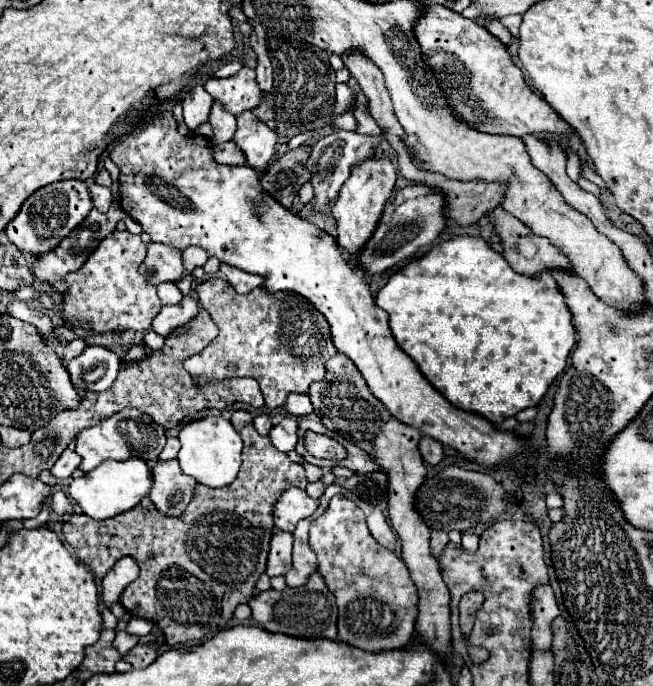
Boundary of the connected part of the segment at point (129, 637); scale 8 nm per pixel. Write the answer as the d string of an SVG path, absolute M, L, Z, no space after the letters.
M121 630L121 632L117 632L117 636L115 636L115 640L113 640L113 646L115 646L121 654L127 654L137 642L139 642L139 636L133 636L133 634Z

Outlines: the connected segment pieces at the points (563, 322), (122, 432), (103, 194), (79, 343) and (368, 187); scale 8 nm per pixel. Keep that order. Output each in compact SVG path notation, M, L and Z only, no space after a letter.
M457 236L451 240L445 240L437 246L433 246L425 256L421 256L419 260L413 260L409 264L405 264L401 270L397 270L387 284L377 292L375 296L375 304L379 308L383 308L389 314L389 326L391 332L397 340L397 344L401 346L401 350L405 354L409 354L415 364L419 366L421 374L425 376L425 380L435 386L435 390L439 390L439 394L443 394L455 408L465 410L465 412L473 412L483 416L485 420L489 420L491 424L499 424L505 418L515 416L517 412L537 406L537 402L543 398L543 394L547 392L549 384L563 372L565 364L567 364L567 356L575 344L575 328L571 322L571 312L565 304L565 296L561 294L557 282L553 280L553 276L545 274L541 280L517 274L515 270L511 270L511 266L507 264L507 260L495 252L483 238L473 238L473 236Z
M121 410L99 424L85 428L77 436L77 448L75 452L81 456L81 470L91 472L105 460L129 460L129 458L139 458L145 460L147 464L153 464L159 460L161 450L165 448L165 428L153 422L151 416L139 412L139 410Z
M91 184L89 186L89 192L91 192L91 198L93 198L93 204L99 212L107 212L109 206L111 206L111 200L113 200L113 194L109 188L105 186L99 186L99 184Z
M81 338L71 340L71 342L65 346L65 352L63 352L63 362L67 362L67 360L71 360L71 358L79 356L79 354L81 354L85 348L87 348L85 340L81 340Z
M369 158L361 166L357 166L351 178L343 184L331 214L337 224L337 244L343 250L347 250L351 256L357 256L363 250L365 242L371 240L379 224L379 218L383 214L383 208L393 194L395 180L397 180L397 172L389 158Z

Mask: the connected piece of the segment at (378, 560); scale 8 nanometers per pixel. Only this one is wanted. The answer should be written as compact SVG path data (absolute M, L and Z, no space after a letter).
M333 496L329 508L321 518L311 524L309 532L309 546L317 554L317 572L325 580L327 588L335 596L339 608L337 630L339 642L345 642L353 648L367 650L367 652L385 652L385 650L403 650L409 646L415 634L415 618L417 618L417 588L409 576L405 562L399 558L397 552L383 548L367 530L365 514L359 506L345 496Z

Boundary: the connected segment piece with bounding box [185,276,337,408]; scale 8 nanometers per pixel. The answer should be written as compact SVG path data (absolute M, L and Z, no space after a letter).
M207 276L205 282L201 282L195 288L197 300L201 306L211 314L213 322L219 328L219 336L201 352L191 356L185 362L185 370L193 376L197 376L197 382L207 382L207 380L225 380L225 378L235 378L235 376L249 376L255 378L261 386L261 392L265 396L265 406L267 408L279 408L287 402L287 396L291 392L303 394L311 382L317 382L325 374L325 362L335 354L335 346L331 342L329 326L323 314L319 314L303 296L295 292L267 292L265 288L255 288L251 294L237 294L231 284L225 278L219 276Z

